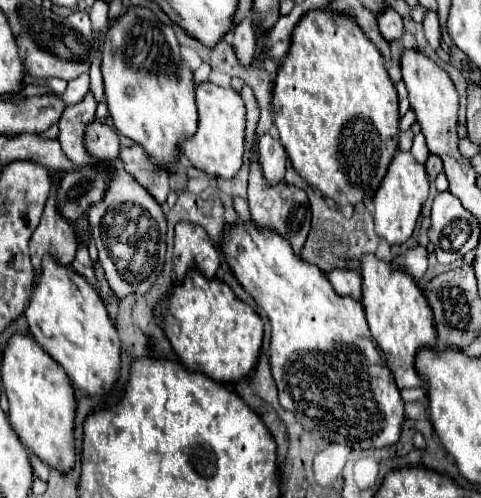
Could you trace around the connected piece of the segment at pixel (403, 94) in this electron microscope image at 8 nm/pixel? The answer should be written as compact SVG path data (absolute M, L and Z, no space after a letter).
M399 81L395 87L397 87L397 93L399 93L399 117L403 117L403 115L409 111L407 89L405 89L405 83L403 83L403 81Z

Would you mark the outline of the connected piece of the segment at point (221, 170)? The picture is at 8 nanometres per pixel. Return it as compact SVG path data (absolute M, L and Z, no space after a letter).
M199 83L195 87L195 103L199 113L197 131L179 145L181 155L199 171L231 179L237 175L243 163L243 141L245 141L245 111L243 99L233 89L223 89L215 83Z

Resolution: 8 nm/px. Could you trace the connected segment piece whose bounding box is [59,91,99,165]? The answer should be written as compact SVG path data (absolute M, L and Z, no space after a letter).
M89 91L83 101L67 107L59 119L61 149L75 165L99 163L99 159L91 157L83 145L83 131L85 131L85 125L95 119L95 109L97 109L97 101L93 93Z

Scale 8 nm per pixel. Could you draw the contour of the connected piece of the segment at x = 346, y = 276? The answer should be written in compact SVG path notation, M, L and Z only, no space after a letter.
M335 269L327 275L329 283L339 295L347 295L353 299L361 299L361 273L351 269Z

